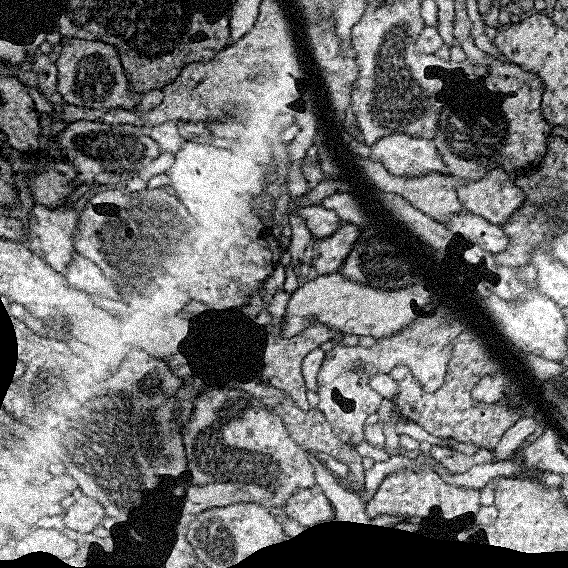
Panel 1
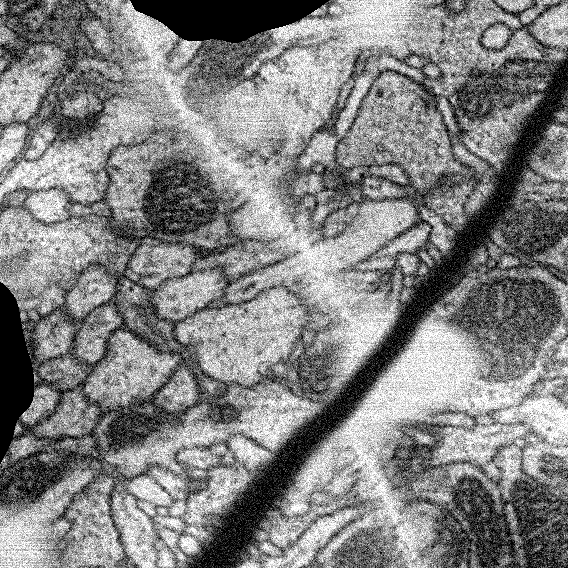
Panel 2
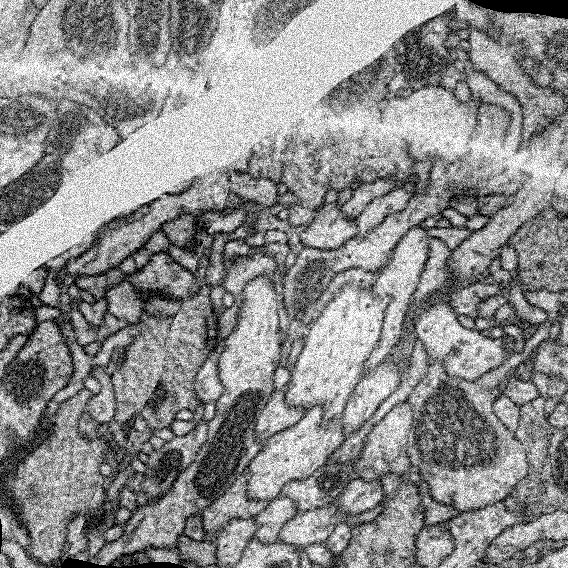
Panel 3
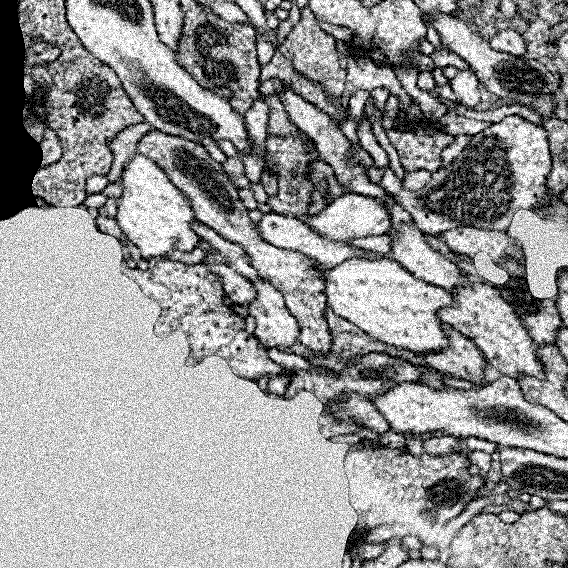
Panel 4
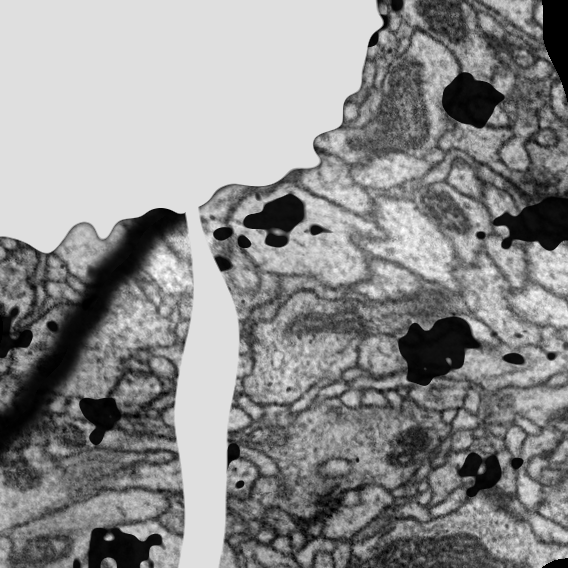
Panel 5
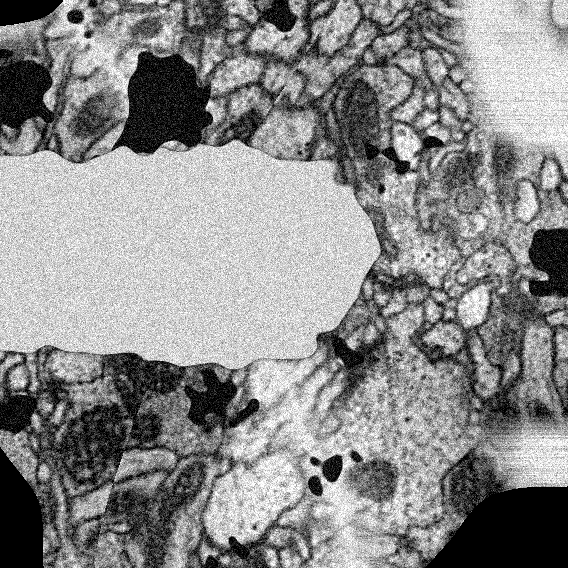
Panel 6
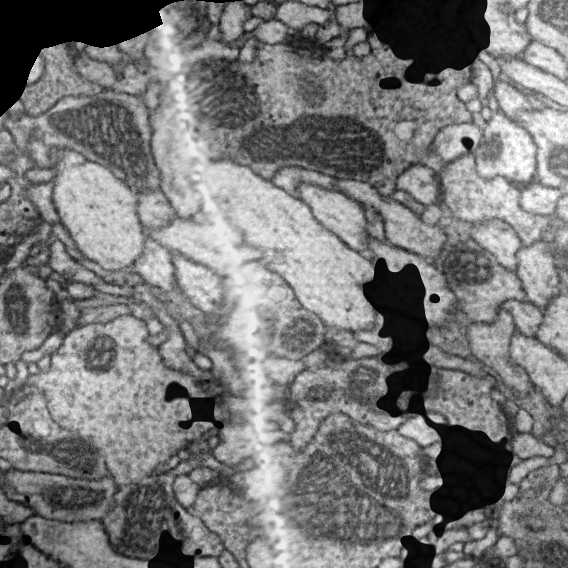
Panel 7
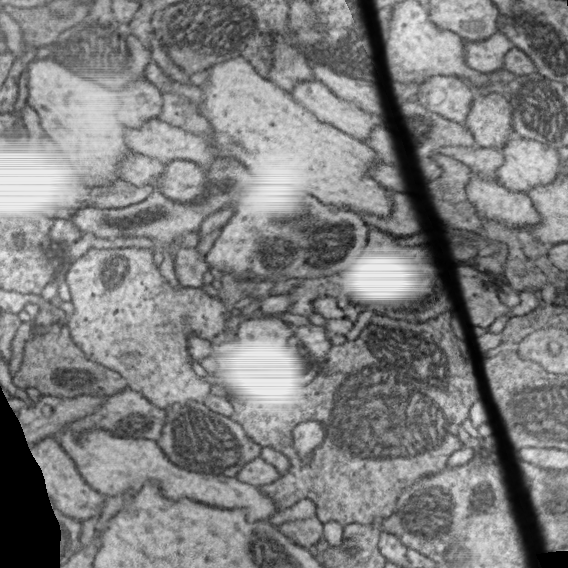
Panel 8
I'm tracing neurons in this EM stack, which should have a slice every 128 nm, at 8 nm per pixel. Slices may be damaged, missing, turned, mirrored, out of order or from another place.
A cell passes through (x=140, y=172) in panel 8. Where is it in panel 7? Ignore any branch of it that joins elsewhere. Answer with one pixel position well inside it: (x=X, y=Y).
(x=156, y=265)

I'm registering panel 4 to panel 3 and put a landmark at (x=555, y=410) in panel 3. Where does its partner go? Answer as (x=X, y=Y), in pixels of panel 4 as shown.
(x=457, y=93)

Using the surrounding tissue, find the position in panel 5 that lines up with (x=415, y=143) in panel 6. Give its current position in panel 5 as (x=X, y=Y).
(x=385, y=361)

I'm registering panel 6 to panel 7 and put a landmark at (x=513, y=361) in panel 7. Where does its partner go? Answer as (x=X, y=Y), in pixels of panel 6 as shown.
(x=321, y=67)

